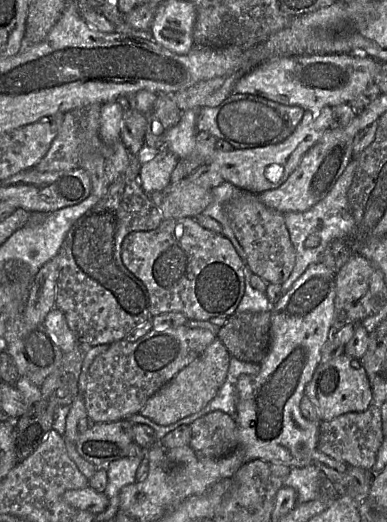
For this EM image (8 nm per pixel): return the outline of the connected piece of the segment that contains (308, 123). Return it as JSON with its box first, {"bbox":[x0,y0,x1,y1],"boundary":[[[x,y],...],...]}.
{"bbox":[207,107,332,194],"boundary":[[[323,107],[318,111],[304,111],[300,123],[284,141],[252,149],[233,149],[227,152],[215,150],[207,164],[213,166],[225,182],[230,182],[241,190],[259,194],[277,189],[295,171],[304,154],[329,130],[332,115],[331,107]]]}

